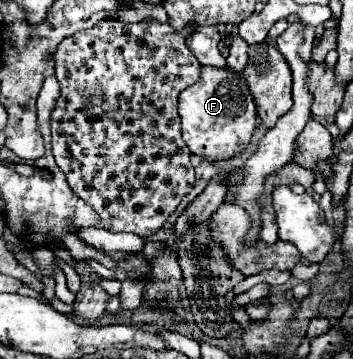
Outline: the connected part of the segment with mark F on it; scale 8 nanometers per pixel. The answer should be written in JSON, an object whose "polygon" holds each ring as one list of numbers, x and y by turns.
{"polygon":[[204,66,200,80,180,94,182,138,202,160,230,160,242,154,256,128,256,106,240,72]]}

